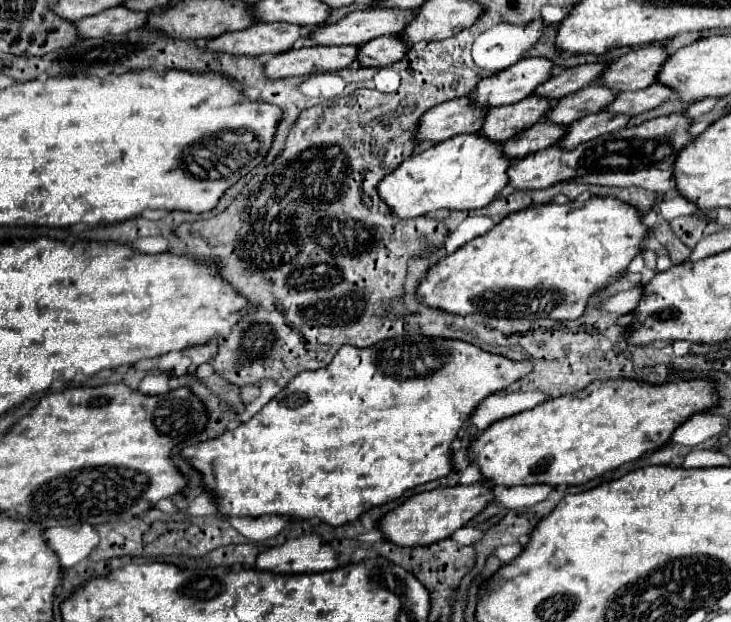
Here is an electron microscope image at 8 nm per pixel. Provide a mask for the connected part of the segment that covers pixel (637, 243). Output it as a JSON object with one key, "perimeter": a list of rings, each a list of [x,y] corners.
{"perimeter":[[[591,196],[587,200],[575,200],[571,204],[543,204],[541,208],[527,208],[525,212],[509,214],[495,228],[473,238],[471,242],[463,244],[459,250],[455,250],[453,254],[441,258],[435,266],[431,266],[427,276],[417,286],[417,298],[421,304],[429,308],[439,308],[443,312],[457,314],[457,316],[467,316],[467,314],[487,314],[487,316],[497,316],[497,318],[547,318],[549,316],[553,320],[577,320],[585,310],[587,298],[595,294],[599,288],[607,286],[611,276],[623,274],[627,270],[627,264],[641,252],[643,238],[645,238],[645,226],[641,224],[641,214],[629,208],[629,204],[621,204],[621,200]]]}

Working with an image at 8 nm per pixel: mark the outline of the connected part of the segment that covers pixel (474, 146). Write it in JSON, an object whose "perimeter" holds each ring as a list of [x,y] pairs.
{"perimeter":[[[461,134],[403,160],[377,184],[377,194],[397,220],[435,210],[475,210],[493,202],[495,194],[507,186],[507,166],[509,160],[497,152],[497,144],[489,144],[477,134]]]}

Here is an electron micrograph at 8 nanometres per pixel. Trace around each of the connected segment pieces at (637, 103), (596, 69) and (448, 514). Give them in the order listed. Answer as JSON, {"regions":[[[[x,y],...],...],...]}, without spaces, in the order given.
{"regions":[[[[651,84],[643,90],[637,92],[619,92],[611,104],[605,106],[605,112],[609,114],[625,114],[625,116],[635,116],[641,112],[647,112],[661,102],[673,98],[673,92],[665,88],[663,84]]],[[[583,64],[567,68],[539,84],[533,94],[547,100],[559,100],[561,96],[567,96],[569,92],[577,92],[577,88],[585,88],[587,84],[591,84],[595,76],[601,76],[601,68],[605,68],[605,64]]],[[[483,484],[435,488],[435,490],[421,492],[407,498],[401,506],[387,512],[377,522],[377,528],[383,532],[385,540],[397,546],[425,546],[425,544],[433,544],[437,540],[449,538],[455,530],[459,530],[475,514],[479,514],[491,500],[493,500],[493,492],[491,488],[485,488]]]]}

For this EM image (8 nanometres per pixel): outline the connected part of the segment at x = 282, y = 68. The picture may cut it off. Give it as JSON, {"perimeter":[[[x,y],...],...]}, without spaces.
{"perimeter":[[[309,46],[309,48],[291,48],[283,54],[275,54],[263,66],[265,76],[269,78],[287,78],[287,76],[311,76],[315,72],[335,72],[347,68],[355,62],[357,48],[345,46]]]}

